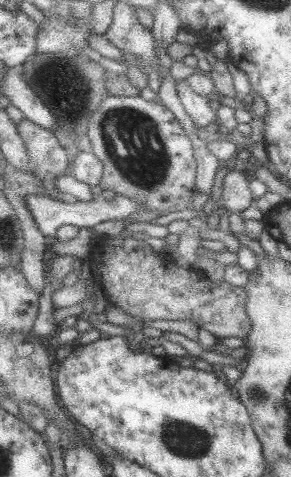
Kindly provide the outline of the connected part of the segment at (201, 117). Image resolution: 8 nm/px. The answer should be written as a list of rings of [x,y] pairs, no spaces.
[[[187,79],[179,81],[178,89],[186,111],[198,122],[198,126],[202,126],[203,129],[214,124],[214,122],[220,123],[219,112],[214,110],[209,102],[211,98],[195,92],[189,86]]]

